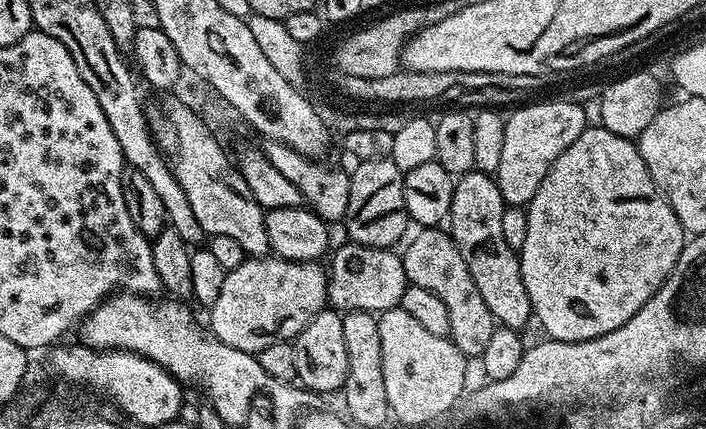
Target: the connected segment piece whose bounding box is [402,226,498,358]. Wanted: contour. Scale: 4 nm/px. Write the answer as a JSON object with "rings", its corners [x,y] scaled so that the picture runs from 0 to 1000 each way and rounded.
{"rings":[[[623,527],[595,531],[591,543],[579,564],[578,580],[569,587],[578,660],[598,667],[598,676],[609,676],[609,685],[632,711],[640,802],[649,807],[659,834],[678,834],[694,800],[694,779],[700,779],[705,762],[694,732],[694,713],[688,713],[677,667],[671,667],[671,648],[666,648],[666,629],[660,629],[660,601],[654,601],[639,548]]]}

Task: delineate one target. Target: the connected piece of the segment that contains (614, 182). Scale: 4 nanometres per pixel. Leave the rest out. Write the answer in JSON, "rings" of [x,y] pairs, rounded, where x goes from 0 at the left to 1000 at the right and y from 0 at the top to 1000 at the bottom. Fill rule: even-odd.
{"rings":[[[854,294],[829,298],[824,312],[819,312],[819,322],[812,336],[802,340],[799,357],[785,378],[785,387],[779,387],[773,415],[768,415],[768,434],[762,434],[756,462],[745,480],[745,492],[748,499],[745,564],[739,564],[739,573],[734,583],[739,657],[745,657],[745,685],[751,685],[755,739],[761,748],[765,744],[766,760],[776,772],[772,776],[780,790],[796,797],[840,793],[875,769],[875,760],[885,755],[936,671],[943,646],[955,629],[963,587],[972,566],[969,531],[960,517],[955,490],[946,478],[945,462],[935,450],[935,438],[926,424],[921,396],[915,396],[915,378],[909,378],[905,343],[894,324],[865,310]]]}

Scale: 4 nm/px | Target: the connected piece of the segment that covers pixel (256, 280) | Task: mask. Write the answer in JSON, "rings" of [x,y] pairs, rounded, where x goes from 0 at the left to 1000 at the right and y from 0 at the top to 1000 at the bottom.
{"rings":[[[388,594],[367,601],[348,601],[330,634],[319,641],[314,678],[309,685],[309,704],[297,720],[300,737],[299,781],[307,783],[320,807],[331,807],[331,816],[343,816],[367,825],[377,807],[388,807],[388,797],[418,795],[419,781],[431,767],[465,709],[465,636],[448,611],[416,611],[398,606]]]}

